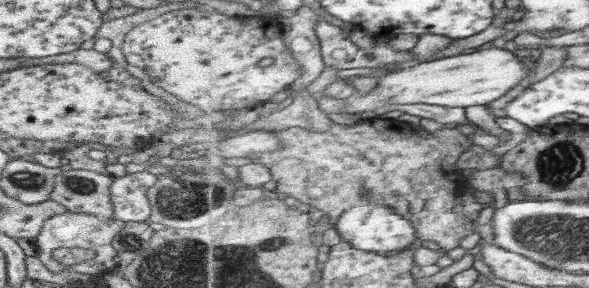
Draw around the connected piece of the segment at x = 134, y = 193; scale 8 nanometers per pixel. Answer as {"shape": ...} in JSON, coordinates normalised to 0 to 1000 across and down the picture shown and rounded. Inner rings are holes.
{"shape":[[[246,587],[192,618],[185,670],[187,701],[192,705],[190,753],[209,771],[250,760],[255,712],[246,670],[267,618]]]}

